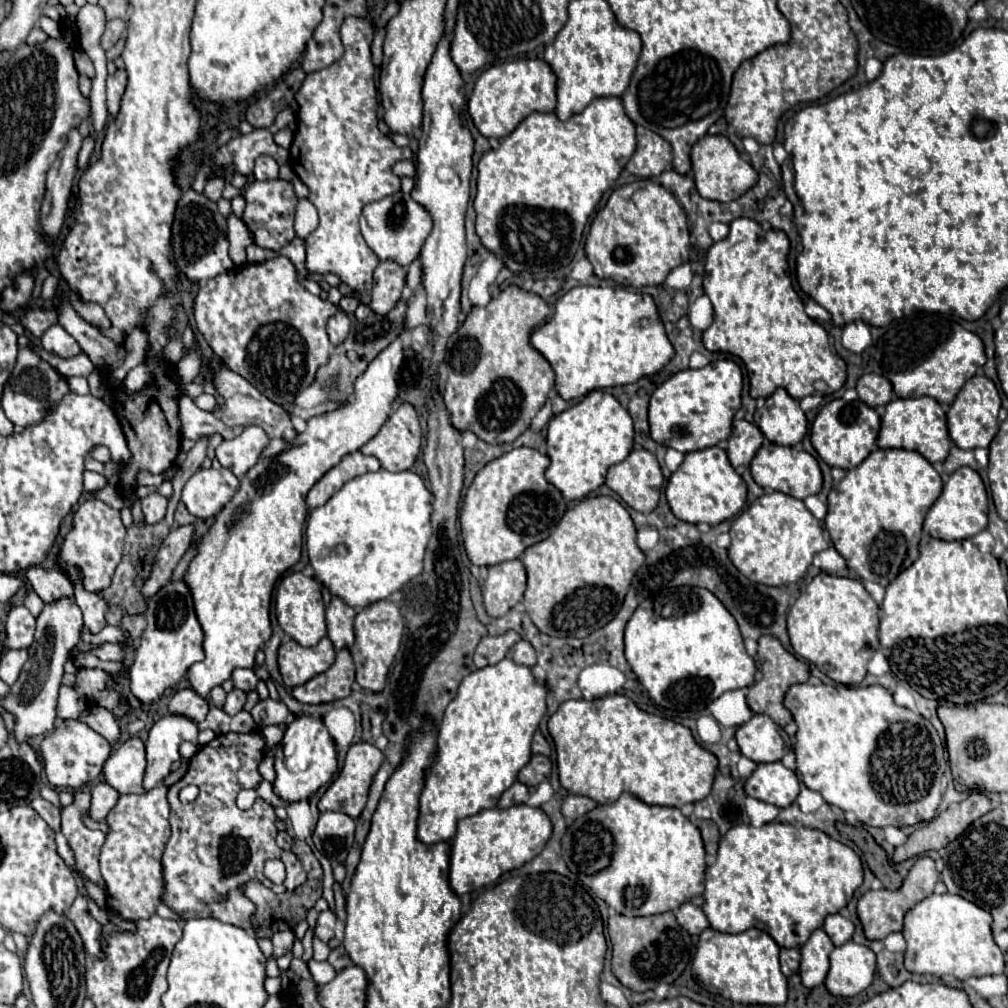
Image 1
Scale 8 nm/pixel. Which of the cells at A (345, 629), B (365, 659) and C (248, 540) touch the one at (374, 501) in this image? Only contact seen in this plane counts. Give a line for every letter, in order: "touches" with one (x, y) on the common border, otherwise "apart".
A: touches (345, 601)
B: touches (374, 602)
C: touches (304, 525)

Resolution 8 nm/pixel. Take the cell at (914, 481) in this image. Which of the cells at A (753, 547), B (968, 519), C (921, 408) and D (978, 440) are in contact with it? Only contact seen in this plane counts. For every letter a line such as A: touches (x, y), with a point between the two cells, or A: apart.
A: touches (825, 532)
B: touches (935, 500)
C: touches (908, 449)
D: apart

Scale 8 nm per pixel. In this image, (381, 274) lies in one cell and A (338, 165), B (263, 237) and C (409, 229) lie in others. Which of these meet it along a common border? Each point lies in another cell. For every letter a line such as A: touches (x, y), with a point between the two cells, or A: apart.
A: touches (372, 276)
B: apart
C: touches (394, 261)

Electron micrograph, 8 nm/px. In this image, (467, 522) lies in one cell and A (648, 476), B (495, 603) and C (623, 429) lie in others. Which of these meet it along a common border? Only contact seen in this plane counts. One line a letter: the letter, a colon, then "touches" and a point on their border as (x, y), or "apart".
A: apart
B: touches (504, 560)
C: touches (551, 482)

